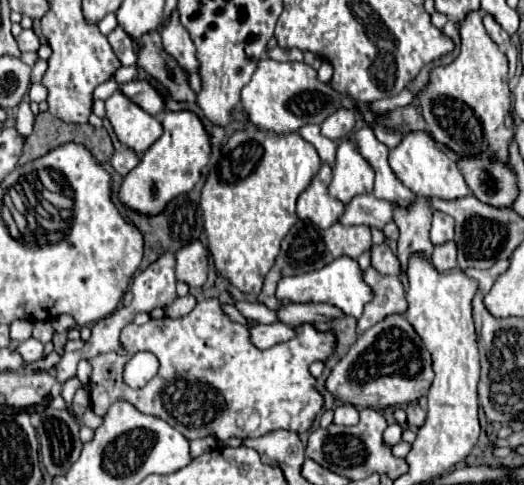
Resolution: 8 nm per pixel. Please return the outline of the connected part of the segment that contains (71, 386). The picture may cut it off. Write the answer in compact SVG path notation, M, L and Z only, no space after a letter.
M73 377L73 379L69 379L65 385L63 385L63 391L61 391L61 397L65 399L65 405L67 405L67 411L71 413L71 417L77 421L77 423L81 423L79 421L79 417L75 417L75 413L73 413L73 395L75 395L75 391L81 387L81 383L79 383L79 379L77 377Z

